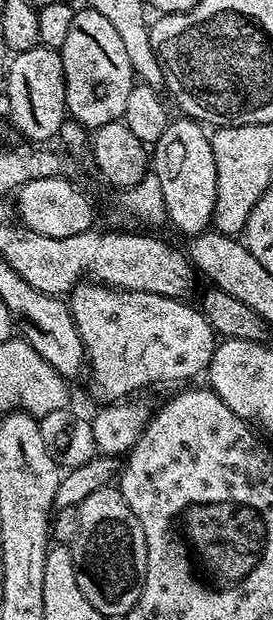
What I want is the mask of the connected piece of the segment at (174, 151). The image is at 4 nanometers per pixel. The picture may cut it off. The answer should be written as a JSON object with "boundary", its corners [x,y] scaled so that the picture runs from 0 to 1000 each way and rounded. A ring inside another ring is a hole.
{"boundary":[[[656,187],[656,192],[615,195],[590,226],[560,232],[560,277],[590,297],[590,316],[604,316],[612,358],[641,363],[681,381],[740,377],[777,363],[795,326],[795,258],[780,258],[780,239],[762,211],[711,190]]]}

